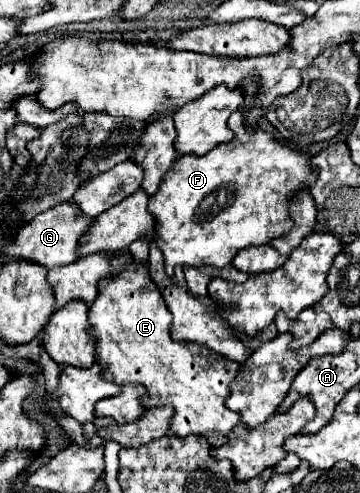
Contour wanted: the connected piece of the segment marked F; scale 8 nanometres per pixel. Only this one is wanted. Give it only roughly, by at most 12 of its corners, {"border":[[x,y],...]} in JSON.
{"border":[[228,119],[150,197],[168,275],[294,227],[312,155]]}

